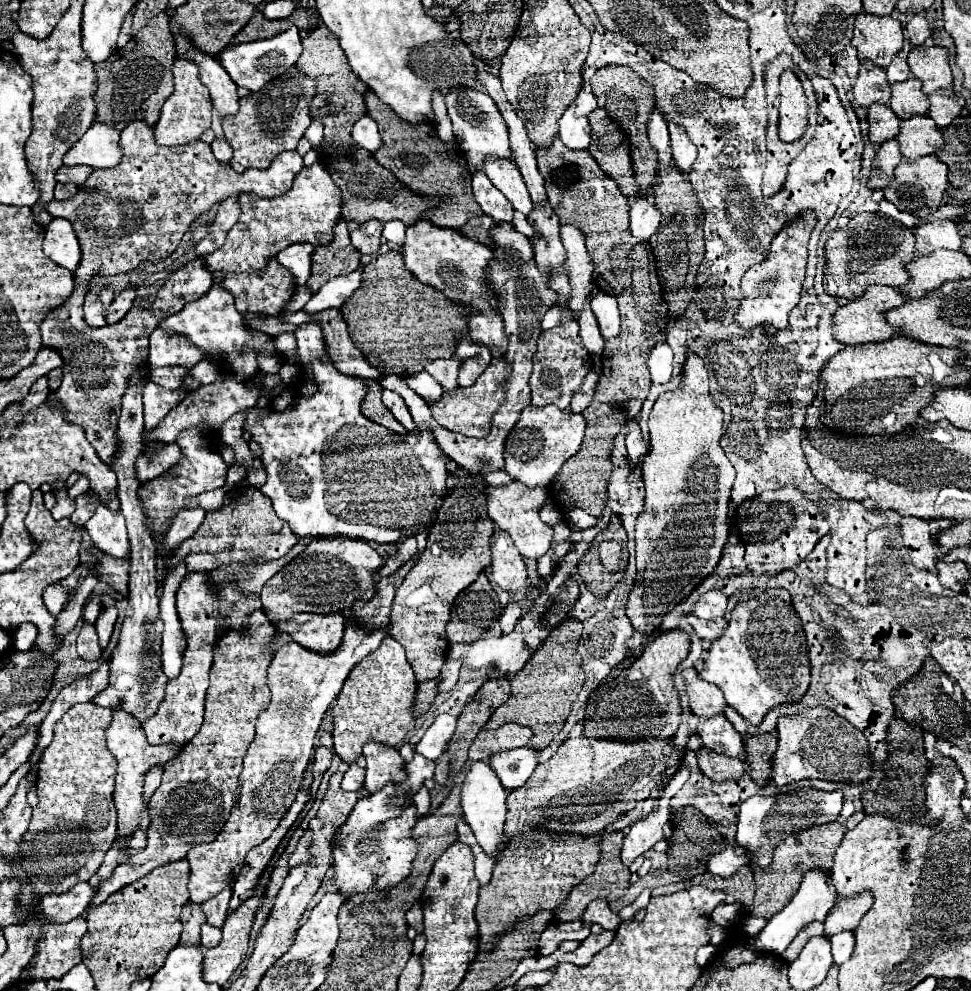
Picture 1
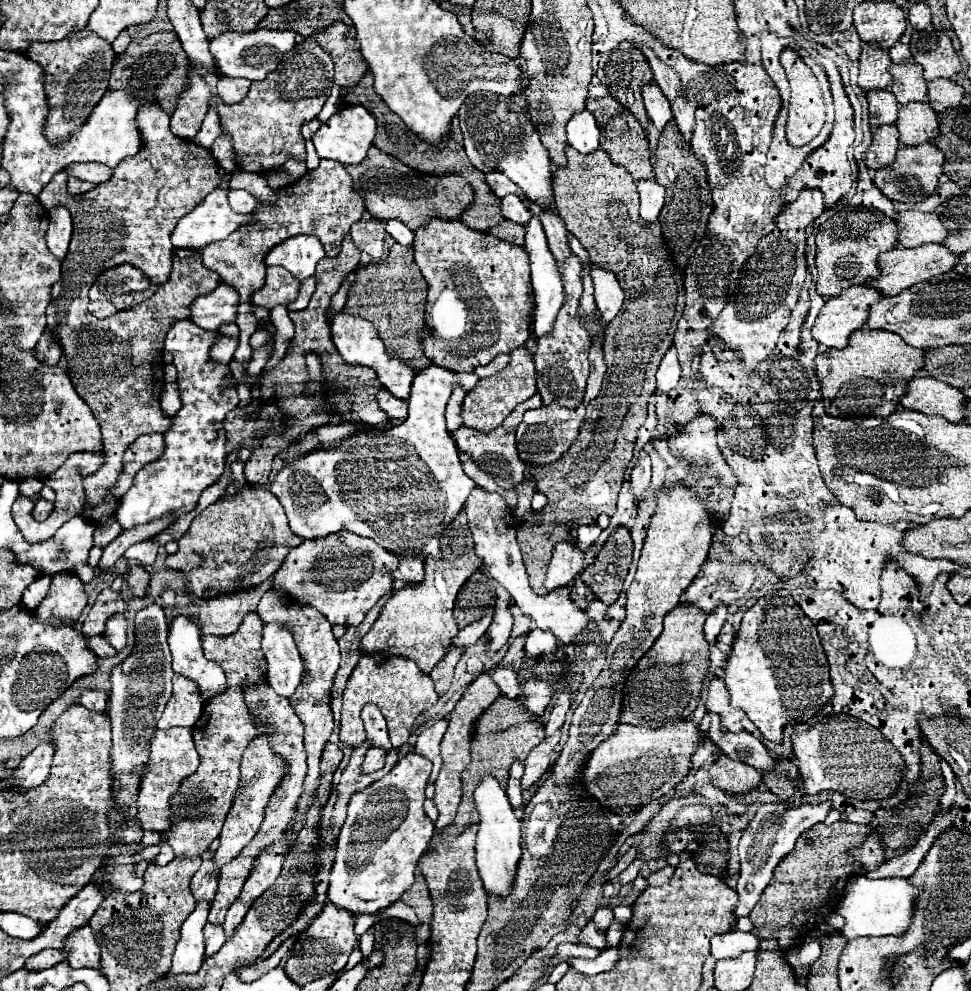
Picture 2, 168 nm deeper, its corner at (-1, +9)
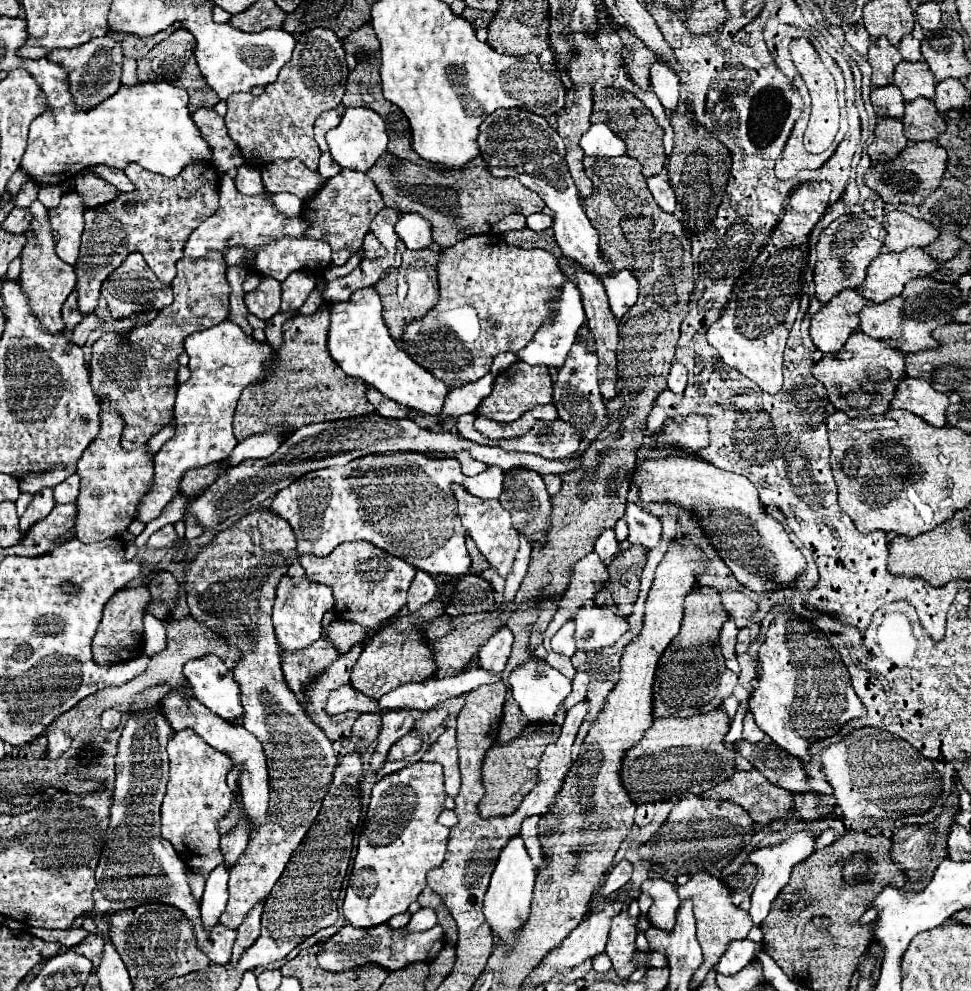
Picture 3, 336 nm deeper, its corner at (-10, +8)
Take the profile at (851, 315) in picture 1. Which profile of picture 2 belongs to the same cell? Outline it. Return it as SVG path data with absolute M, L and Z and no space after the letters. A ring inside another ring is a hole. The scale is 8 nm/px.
M866 284L852 286L842 294L832 296L816 318L812 328L814 340L828 348L844 348L850 334L866 326L870 306L880 298L880 290Z

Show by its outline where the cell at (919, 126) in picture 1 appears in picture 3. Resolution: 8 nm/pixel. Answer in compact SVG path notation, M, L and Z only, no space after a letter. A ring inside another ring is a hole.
M919 97L905 103L903 133L909 141L935 141L945 131L945 121L931 99Z

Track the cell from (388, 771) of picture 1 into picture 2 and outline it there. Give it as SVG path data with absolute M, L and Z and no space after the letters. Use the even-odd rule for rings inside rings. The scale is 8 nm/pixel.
M366 704L362 708L362 720L364 720L364 728L366 728L366 742L370 746L376 746L382 750L392 750L392 744L388 740L386 720L384 720L382 712L378 710L378 706Z

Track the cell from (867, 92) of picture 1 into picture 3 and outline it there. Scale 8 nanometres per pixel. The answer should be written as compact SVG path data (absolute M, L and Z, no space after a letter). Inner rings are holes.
M885 37L873 39L873 43L869 45L869 55L867 55L867 61L873 67L873 75L871 75L873 85L881 87L881 85L893 83L893 71L901 63L901 59L903 57L899 49L891 45Z

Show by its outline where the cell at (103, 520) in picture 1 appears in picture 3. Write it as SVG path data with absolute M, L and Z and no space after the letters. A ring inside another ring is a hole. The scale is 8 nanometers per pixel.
M165 525L163 529L159 529L157 533L151 535L147 547L149 547L149 549L161 549L161 547L165 547L165 545L169 545L169 543L175 543L175 539L177 539L175 527L173 527L173 525Z

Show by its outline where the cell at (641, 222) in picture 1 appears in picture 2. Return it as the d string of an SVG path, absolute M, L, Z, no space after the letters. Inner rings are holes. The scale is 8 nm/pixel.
M640 180L638 184L640 194L640 216L646 222L654 222L664 206L664 188L654 180Z

